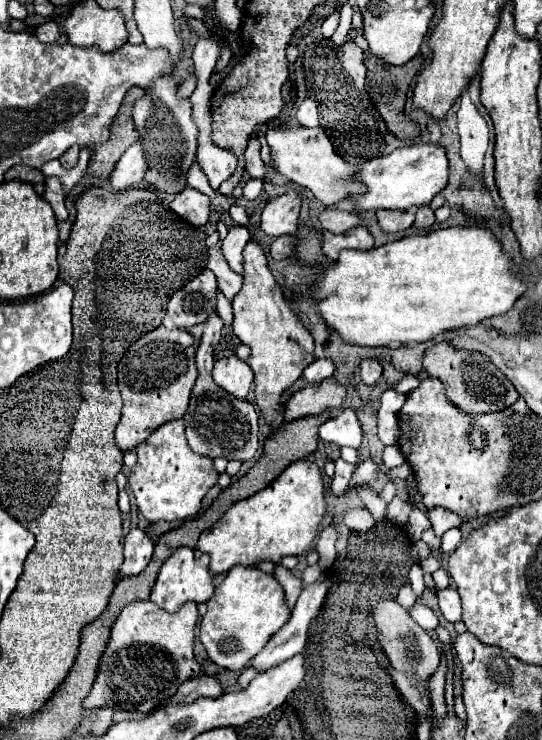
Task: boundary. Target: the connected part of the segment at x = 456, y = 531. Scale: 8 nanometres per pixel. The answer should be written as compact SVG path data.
M450 528L448 532L444 532L444 536L442 536L442 552L452 552L452 550L456 550L456 546L460 544L460 538L462 538L462 532L460 532L460 528Z

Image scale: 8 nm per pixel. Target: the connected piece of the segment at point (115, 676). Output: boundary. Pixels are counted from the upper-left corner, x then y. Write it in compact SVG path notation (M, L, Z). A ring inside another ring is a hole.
M150 600L128 604L112 624L92 690L82 706L88 712L106 706L126 712L150 712L160 702L172 698L186 678L200 674L192 652L196 622L198 610L194 602L182 604L176 612L164 612L156 604L150 604Z

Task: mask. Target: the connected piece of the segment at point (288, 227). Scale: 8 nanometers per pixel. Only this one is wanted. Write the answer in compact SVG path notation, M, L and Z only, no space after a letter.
M288 190L266 204L260 228L264 230L264 234L274 238L294 234L298 228L298 214L300 214L300 192Z

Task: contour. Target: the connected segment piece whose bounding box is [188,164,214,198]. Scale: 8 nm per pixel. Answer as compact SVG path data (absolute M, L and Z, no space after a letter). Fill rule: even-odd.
M194 164L194 168L188 172L188 186L196 188L196 190L200 190L200 192L204 192L204 194L208 194L210 198L214 196L214 190L210 188L208 178L204 176L204 172L200 172L198 164Z

